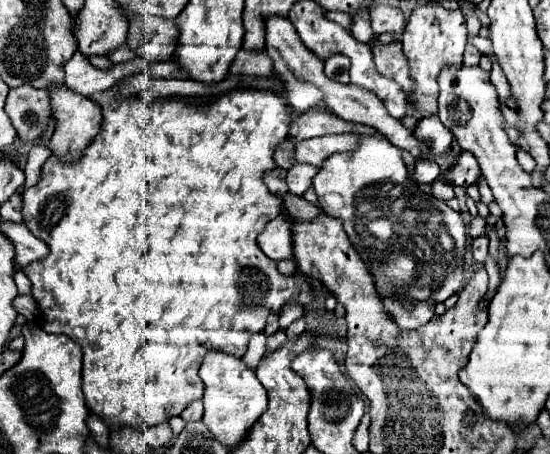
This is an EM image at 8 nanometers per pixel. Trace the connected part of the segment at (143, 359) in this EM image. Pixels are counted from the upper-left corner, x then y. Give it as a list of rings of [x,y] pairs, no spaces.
[[[116,83],[102,93],[94,93],[90,95],[90,99],[98,103],[102,109],[100,133],[82,151],[82,157],[74,159],[72,163],[64,163],[62,159],[52,155],[42,167],[40,181],[22,193],[24,223],[36,237],[44,239],[50,247],[50,255],[46,259],[24,267],[24,271],[32,281],[32,297],[38,301],[42,317],[46,321],[42,323],[42,329],[48,333],[64,333],[72,337],[76,343],[80,343],[84,351],[82,381],[88,409],[104,417],[110,429],[128,425],[140,427],[138,431],[142,431],[146,427],[168,421],[172,415],[180,415],[186,409],[186,405],[202,397],[204,383],[198,371],[210,347],[242,357],[246,353],[250,337],[258,331],[264,331],[270,309],[280,311],[284,303],[298,303],[304,307],[312,301],[310,287],[304,281],[304,277],[300,273],[280,275],[276,263],[270,257],[262,255],[262,249],[258,247],[256,241],[266,223],[280,215],[282,209],[282,199],[270,193],[270,189],[264,183],[264,173],[276,169],[274,151],[278,149],[280,143],[288,139],[290,125],[302,113],[288,105],[286,93],[258,91],[246,87],[236,87],[234,91],[228,91],[200,105],[184,103],[180,97],[160,97],[158,101],[148,103],[142,99],[134,99],[134,95],[122,95],[122,83]]]

